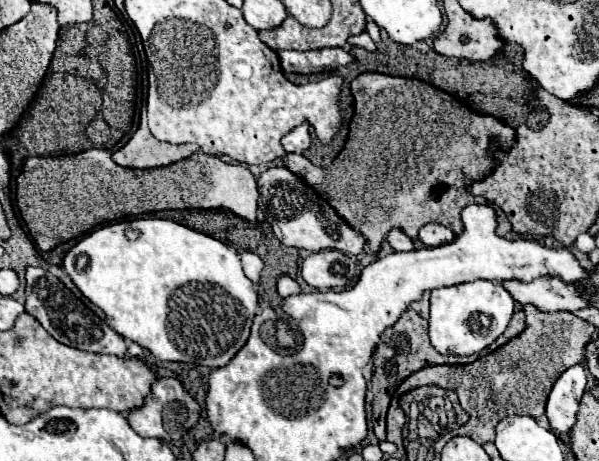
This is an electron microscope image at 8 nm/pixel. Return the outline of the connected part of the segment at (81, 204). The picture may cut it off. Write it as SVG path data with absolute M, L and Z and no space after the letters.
M86 149L76 155L26 157L16 177L16 205L36 241L48 253L64 241L82 237L94 227L130 215L164 209L228 209L256 221L256 177L246 165L226 163L216 155L194 153L188 159L158 169L126 169L110 159L108 149Z

